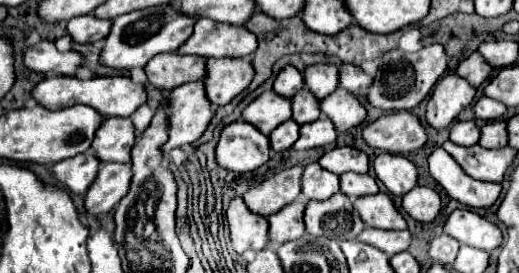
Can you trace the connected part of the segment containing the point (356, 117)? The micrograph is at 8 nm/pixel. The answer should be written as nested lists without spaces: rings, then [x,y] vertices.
[[[339,87],[321,101],[321,111],[333,121],[339,133],[359,127],[367,117],[367,109],[361,101],[353,93],[345,93],[345,89]]]

